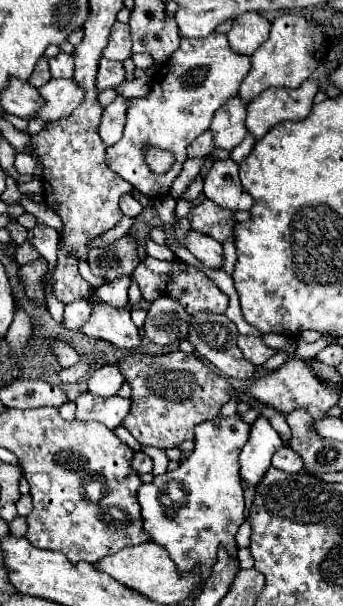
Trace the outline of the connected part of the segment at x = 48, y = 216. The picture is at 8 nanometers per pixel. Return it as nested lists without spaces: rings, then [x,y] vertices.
[[[21,197],[19,203],[21,203],[31,215],[35,215],[37,221],[41,221],[41,223],[45,223],[45,225],[57,229],[57,231],[63,231],[63,221],[61,221],[61,217],[59,217],[49,205],[37,205],[37,203],[31,203],[31,201],[25,199],[25,197]]]

